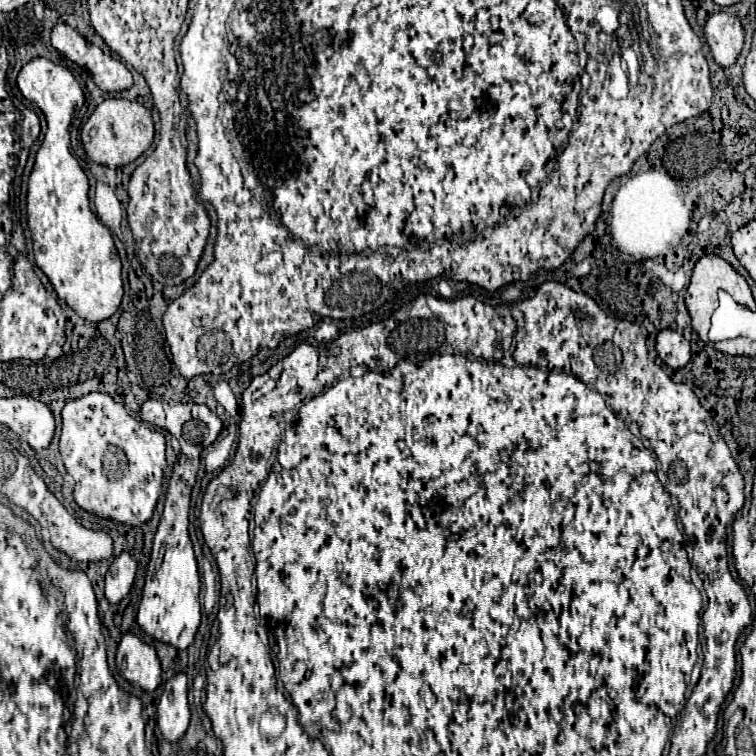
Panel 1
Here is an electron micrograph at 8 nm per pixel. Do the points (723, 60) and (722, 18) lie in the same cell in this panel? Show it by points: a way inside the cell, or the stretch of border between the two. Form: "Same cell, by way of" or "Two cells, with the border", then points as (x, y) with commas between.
Same cell, by way of (721, 39)

